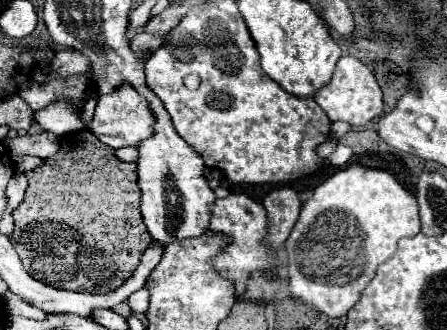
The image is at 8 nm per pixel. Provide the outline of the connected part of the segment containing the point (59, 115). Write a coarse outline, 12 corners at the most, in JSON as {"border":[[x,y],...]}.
{"border":[[56,101],[34,115],[58,137],[84,129],[78,103]]}

